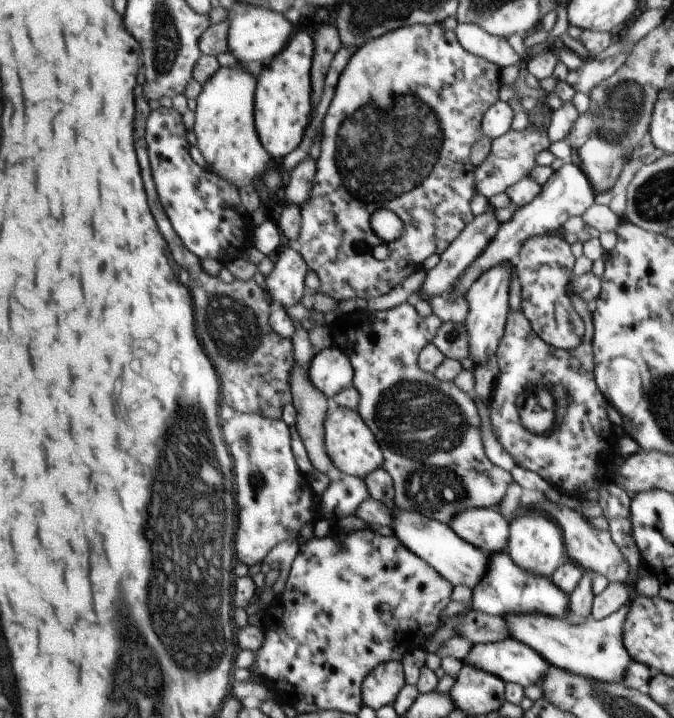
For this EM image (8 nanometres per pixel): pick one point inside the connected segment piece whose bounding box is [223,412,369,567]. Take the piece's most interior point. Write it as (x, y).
(276, 501)

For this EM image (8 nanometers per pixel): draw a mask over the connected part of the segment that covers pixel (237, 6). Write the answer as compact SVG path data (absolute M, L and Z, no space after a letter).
M237 1L233 5L233 12L235 14L230 17L229 49L239 58L239 62L265 63L265 60L276 57L288 44L287 38L291 34L291 24L281 13Z

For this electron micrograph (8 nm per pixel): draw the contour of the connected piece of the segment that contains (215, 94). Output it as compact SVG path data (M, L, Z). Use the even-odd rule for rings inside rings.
M221 67L221 70L204 85L203 93L197 99L198 106L195 111L196 121L194 123L194 130L198 139L197 148L200 150L207 168L237 188L253 184L254 180L261 180L261 177L268 172L265 166L271 158L265 151L256 128L257 86L258 78L255 78L251 72L243 67Z

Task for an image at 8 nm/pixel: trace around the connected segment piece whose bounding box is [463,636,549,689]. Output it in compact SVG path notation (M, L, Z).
M511 636L492 643L476 643L470 648L463 661L470 666L479 668L479 670L496 675L506 685L516 683L523 689L530 685L536 685L538 681L543 681L543 678L549 674L549 663L547 660L543 656L536 654L531 647L524 646L523 643L518 642Z

